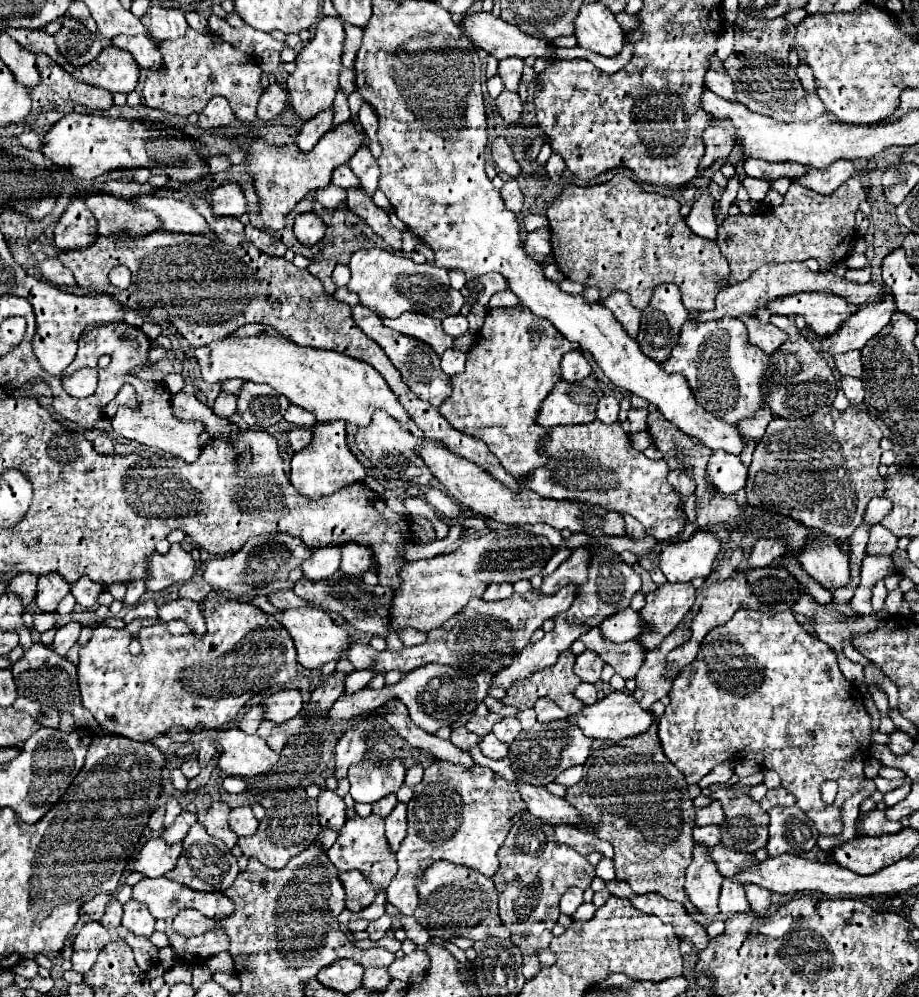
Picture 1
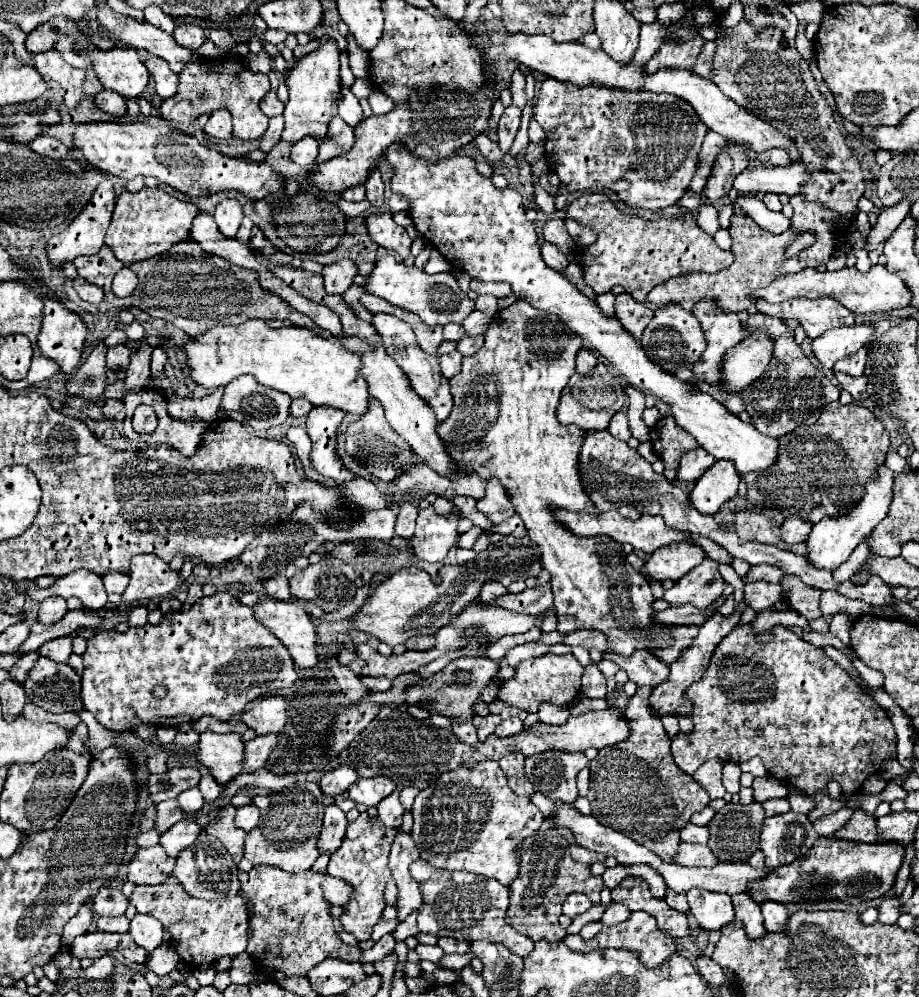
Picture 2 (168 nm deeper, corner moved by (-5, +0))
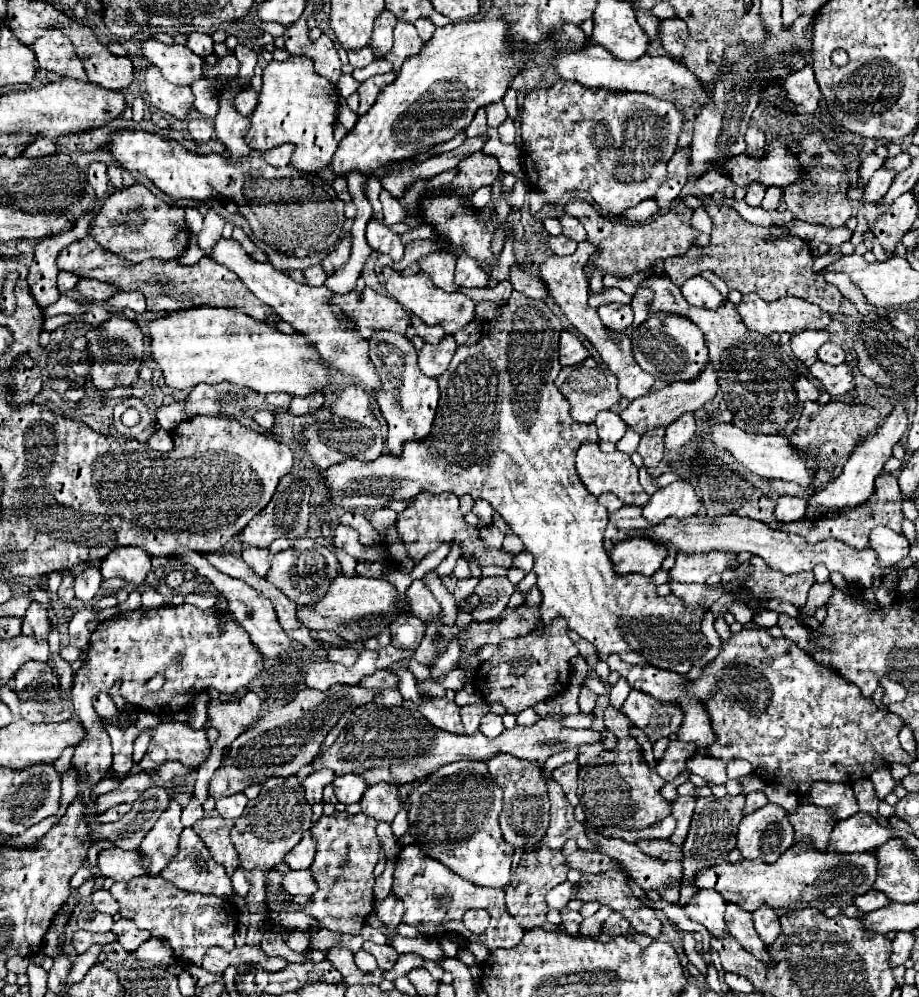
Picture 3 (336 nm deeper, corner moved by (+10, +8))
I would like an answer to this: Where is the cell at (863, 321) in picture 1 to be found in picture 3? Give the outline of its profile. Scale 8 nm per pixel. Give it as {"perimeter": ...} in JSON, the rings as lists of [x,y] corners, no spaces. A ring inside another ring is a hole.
{"perimeter":[[[801,331],[791,337],[791,349],[799,361],[811,367],[817,361],[817,349],[829,341],[827,331]]]}

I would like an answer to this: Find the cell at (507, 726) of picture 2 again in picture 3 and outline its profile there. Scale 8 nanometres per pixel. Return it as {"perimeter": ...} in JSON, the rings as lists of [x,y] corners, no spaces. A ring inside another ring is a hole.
{"perimeter":[[[487,713],[483,719],[481,719],[481,725],[479,725],[479,731],[485,735],[485,737],[489,737],[489,739],[493,739],[493,737],[499,737],[501,733],[503,733],[503,723],[501,723],[501,717],[499,715],[495,715],[495,713]]]}

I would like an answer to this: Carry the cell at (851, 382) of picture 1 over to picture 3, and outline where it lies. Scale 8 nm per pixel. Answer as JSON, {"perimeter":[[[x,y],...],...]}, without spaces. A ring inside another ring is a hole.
{"perimeter":[[[815,361],[811,367],[809,367],[811,375],[821,381],[823,389],[831,395],[831,397],[837,397],[837,395],[843,395],[847,391],[853,389],[853,367],[847,365],[847,363],[841,363],[841,365],[827,365],[823,361]]]}

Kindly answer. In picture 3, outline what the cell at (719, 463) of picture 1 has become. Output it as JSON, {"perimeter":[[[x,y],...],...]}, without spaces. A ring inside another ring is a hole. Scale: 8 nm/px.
{"perimeter":[[[675,481],[667,487],[661,487],[651,499],[643,505],[643,517],[651,525],[663,523],[667,517],[685,519],[699,511],[701,503],[695,495],[695,487],[687,481]]]}

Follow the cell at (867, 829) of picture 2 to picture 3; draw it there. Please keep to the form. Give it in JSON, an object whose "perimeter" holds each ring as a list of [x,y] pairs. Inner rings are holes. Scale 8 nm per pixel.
{"perimeter":[[[799,803],[797,811],[789,813],[789,821],[795,829],[795,843],[805,843],[817,851],[823,851],[835,825],[831,815],[833,813],[829,809],[811,803]]]}

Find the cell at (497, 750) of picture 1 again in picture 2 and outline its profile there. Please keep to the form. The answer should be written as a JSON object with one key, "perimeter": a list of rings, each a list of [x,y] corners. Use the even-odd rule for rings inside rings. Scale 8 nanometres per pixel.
{"perimeter":[[[512,751],[500,759],[500,767],[504,775],[508,777],[508,785],[512,791],[518,791],[520,795],[530,795],[534,793],[532,783],[528,783],[524,775],[524,755],[520,751]]]}

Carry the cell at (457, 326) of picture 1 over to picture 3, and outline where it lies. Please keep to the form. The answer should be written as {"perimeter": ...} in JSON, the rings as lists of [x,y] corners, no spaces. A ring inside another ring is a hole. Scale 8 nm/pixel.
{"perimeter":[[[413,317],[413,319],[411,319],[411,323],[413,323],[415,333],[417,333],[423,341],[427,341],[427,343],[433,343],[433,345],[435,345],[439,339],[443,339],[443,335],[441,335],[441,327],[429,327],[429,325],[421,323],[421,321],[419,321],[419,317]]]}

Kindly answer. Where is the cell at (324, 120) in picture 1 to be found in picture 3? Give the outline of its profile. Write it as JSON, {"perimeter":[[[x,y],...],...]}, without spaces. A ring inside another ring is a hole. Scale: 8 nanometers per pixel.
{"perimeter":[[[279,145],[279,147],[273,147],[269,151],[263,153],[265,161],[273,167],[285,167],[289,165],[289,159],[291,159],[291,153],[293,153],[293,145]]]}

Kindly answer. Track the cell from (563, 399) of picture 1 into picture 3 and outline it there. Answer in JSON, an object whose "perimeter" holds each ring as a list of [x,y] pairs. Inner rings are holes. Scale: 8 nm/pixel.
{"perimeter":[[[587,357],[585,361],[571,367],[563,367],[555,383],[565,399],[571,403],[571,417],[577,423],[593,423],[599,411],[613,409],[621,399],[617,391],[617,377],[609,371],[609,367],[605,367],[605,361],[593,357]]]}

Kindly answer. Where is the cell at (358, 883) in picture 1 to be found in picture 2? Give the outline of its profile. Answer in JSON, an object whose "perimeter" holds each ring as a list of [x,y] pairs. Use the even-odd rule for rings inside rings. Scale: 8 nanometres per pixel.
{"perimeter":[[[326,877],[324,881],[324,895],[326,899],[332,903],[332,905],[344,905],[352,899],[352,893],[354,889],[346,883],[346,881],[340,881],[336,877]]]}

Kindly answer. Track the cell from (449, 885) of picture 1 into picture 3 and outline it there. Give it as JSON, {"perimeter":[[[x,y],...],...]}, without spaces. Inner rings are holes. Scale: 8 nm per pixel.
{"perimeter":[[[407,845],[401,849],[397,863],[395,863],[395,873],[393,873],[393,895],[403,901],[405,913],[403,913],[403,923],[413,925],[419,929],[421,935],[425,937],[435,937],[435,935],[445,935],[445,933],[459,933],[467,937],[467,941],[479,941],[483,943],[489,951],[497,947],[513,947],[517,945],[525,931],[523,927],[509,915],[507,905],[505,905],[505,891],[503,889],[491,889],[491,887],[473,887],[473,883],[465,883],[459,875],[449,871],[443,863],[439,863],[433,857],[427,857],[417,845]],[[469,909],[487,909],[491,915],[491,923],[485,933],[481,935],[471,935],[465,925],[463,925],[463,915]]]}

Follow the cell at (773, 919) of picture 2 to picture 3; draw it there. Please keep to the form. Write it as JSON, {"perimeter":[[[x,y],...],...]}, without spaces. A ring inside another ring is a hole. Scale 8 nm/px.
{"perimeter":[[[761,907],[761,911],[753,913],[753,921],[755,921],[755,931],[759,933],[759,937],[765,941],[767,947],[771,947],[781,935],[777,913],[771,907]]]}

